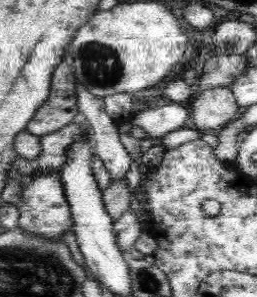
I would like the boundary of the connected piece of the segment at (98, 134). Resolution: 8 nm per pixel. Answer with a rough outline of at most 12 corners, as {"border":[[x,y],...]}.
{"border":[[77,80],[78,119],[112,180],[126,181],[133,161],[102,98]]}

